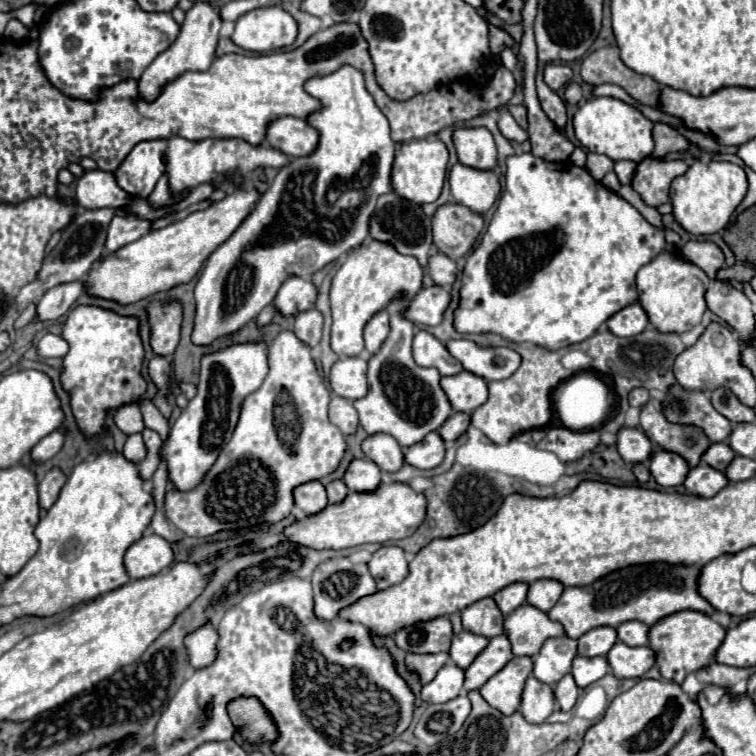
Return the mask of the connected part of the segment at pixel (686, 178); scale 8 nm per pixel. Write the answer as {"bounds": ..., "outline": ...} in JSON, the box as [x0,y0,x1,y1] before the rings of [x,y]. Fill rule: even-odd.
{"bounds":[671,159,747,235],"outline":[[[697,159],[691,163],[687,173],[673,179],[671,205],[673,217],[691,235],[713,235],[725,229],[733,211],[747,195],[747,177],[743,167],[725,161]]]}

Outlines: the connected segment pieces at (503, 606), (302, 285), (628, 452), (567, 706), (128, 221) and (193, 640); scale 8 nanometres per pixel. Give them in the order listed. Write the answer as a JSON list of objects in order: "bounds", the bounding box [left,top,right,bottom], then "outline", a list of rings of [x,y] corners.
[{"bounds":[493,583,527,615],"outline":[[[513,583],[503,591],[497,591],[493,595],[493,601],[497,603],[503,615],[509,615],[513,609],[525,603],[525,597],[527,597],[527,583]]]},{"bounds":[273,277,317,317],"outline":[[[289,277],[281,285],[273,305],[283,317],[291,317],[297,315],[299,311],[307,311],[309,307],[313,307],[315,299],[317,299],[317,287],[309,279]]]},{"bounds":[617,427,653,463],"outline":[[[621,427],[617,431],[617,451],[625,463],[641,463],[651,457],[653,443],[637,427]]]},{"bounds":[555,673,577,711],"outline":[[[567,673],[557,685],[555,685],[555,699],[557,699],[557,703],[559,703],[559,707],[561,707],[561,711],[571,711],[573,709],[573,705],[575,705],[575,701],[577,701],[577,685],[575,685],[575,681],[573,681],[573,677]]]},{"bounds":[107,215,149,251],"outline":[[[133,215],[113,217],[107,231],[107,251],[117,251],[125,243],[143,237],[147,231],[149,231],[149,221],[141,221]]]},{"bounds":[185,625,217,667],"outline":[[[205,625],[197,629],[195,633],[185,637],[185,645],[189,649],[189,661],[191,667],[207,667],[215,659],[215,643],[217,643],[217,631],[211,625]]]}]

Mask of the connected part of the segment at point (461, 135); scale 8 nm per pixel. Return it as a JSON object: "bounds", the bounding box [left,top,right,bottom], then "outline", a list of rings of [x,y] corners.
{"bounds":[453,127,497,169],"outline":[[[459,127],[453,133],[457,157],[463,165],[475,169],[493,169],[497,163],[497,149],[493,135],[485,127]]]}

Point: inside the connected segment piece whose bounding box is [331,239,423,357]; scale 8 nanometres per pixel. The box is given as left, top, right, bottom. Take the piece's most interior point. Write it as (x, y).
(374, 274)

